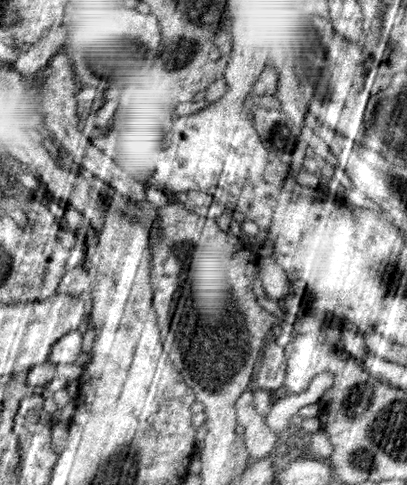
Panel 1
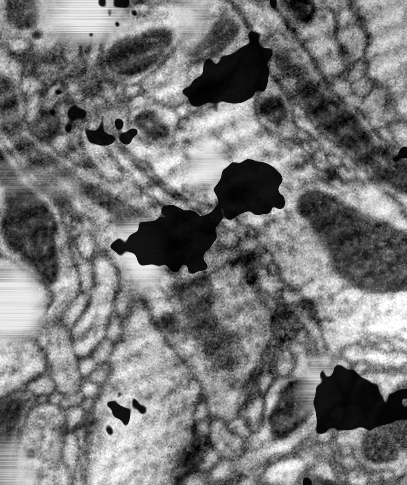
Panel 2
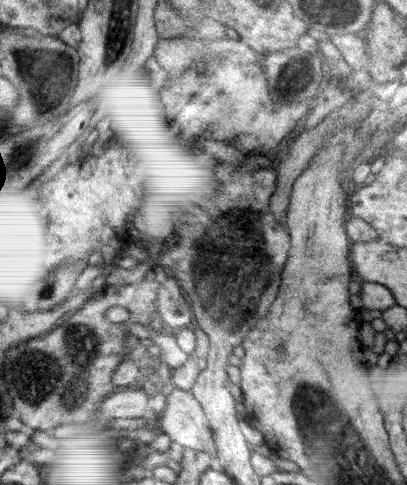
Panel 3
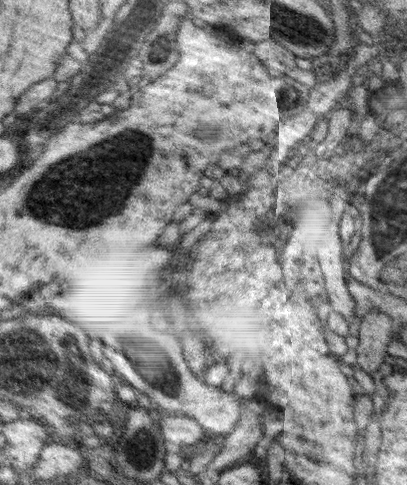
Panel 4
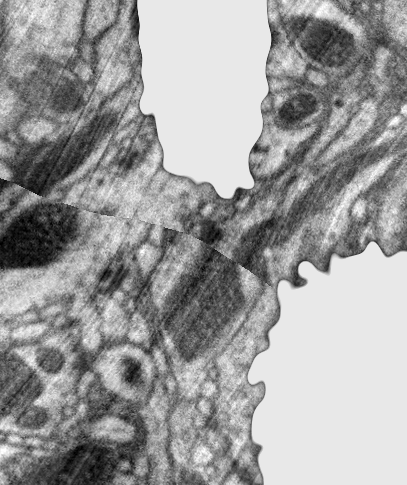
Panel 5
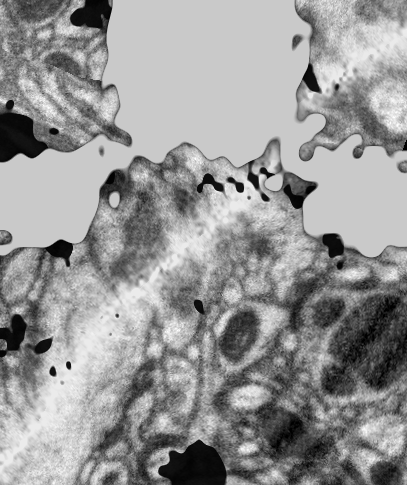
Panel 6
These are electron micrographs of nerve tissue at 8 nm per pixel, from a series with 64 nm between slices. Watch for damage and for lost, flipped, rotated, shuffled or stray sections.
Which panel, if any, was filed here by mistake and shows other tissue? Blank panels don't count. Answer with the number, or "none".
none

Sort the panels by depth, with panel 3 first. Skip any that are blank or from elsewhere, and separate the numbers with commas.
3, 1, 5, 6, 2, 4

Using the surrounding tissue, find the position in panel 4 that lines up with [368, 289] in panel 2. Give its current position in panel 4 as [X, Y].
[78, 225]

